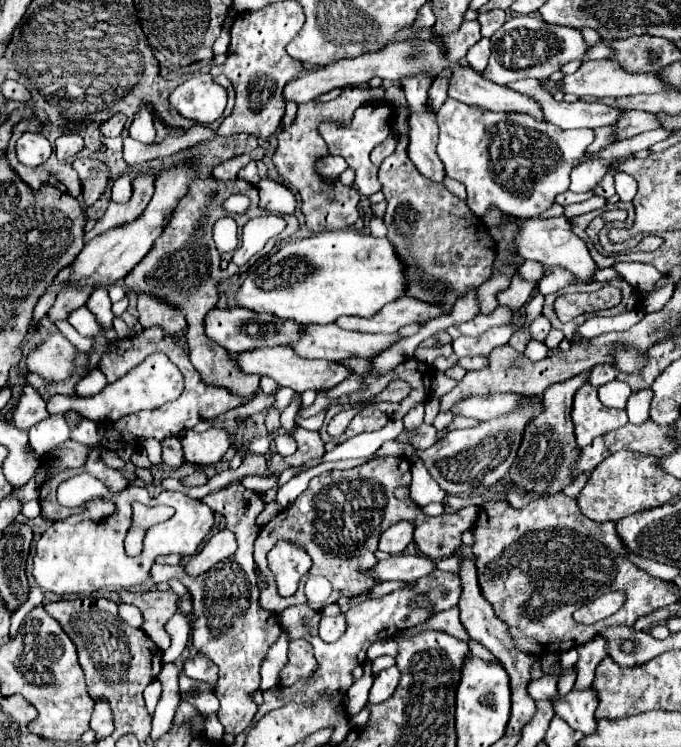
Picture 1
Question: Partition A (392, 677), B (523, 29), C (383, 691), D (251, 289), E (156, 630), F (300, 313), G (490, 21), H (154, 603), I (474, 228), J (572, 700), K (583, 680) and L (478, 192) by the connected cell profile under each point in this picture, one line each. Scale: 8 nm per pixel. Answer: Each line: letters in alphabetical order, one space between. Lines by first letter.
A C
B
D F
E H
G
I
J
K
L

